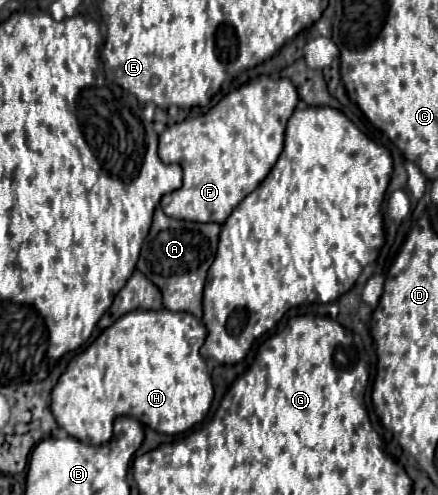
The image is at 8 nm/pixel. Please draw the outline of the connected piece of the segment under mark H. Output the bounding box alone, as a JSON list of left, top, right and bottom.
[51,309,213,445]

